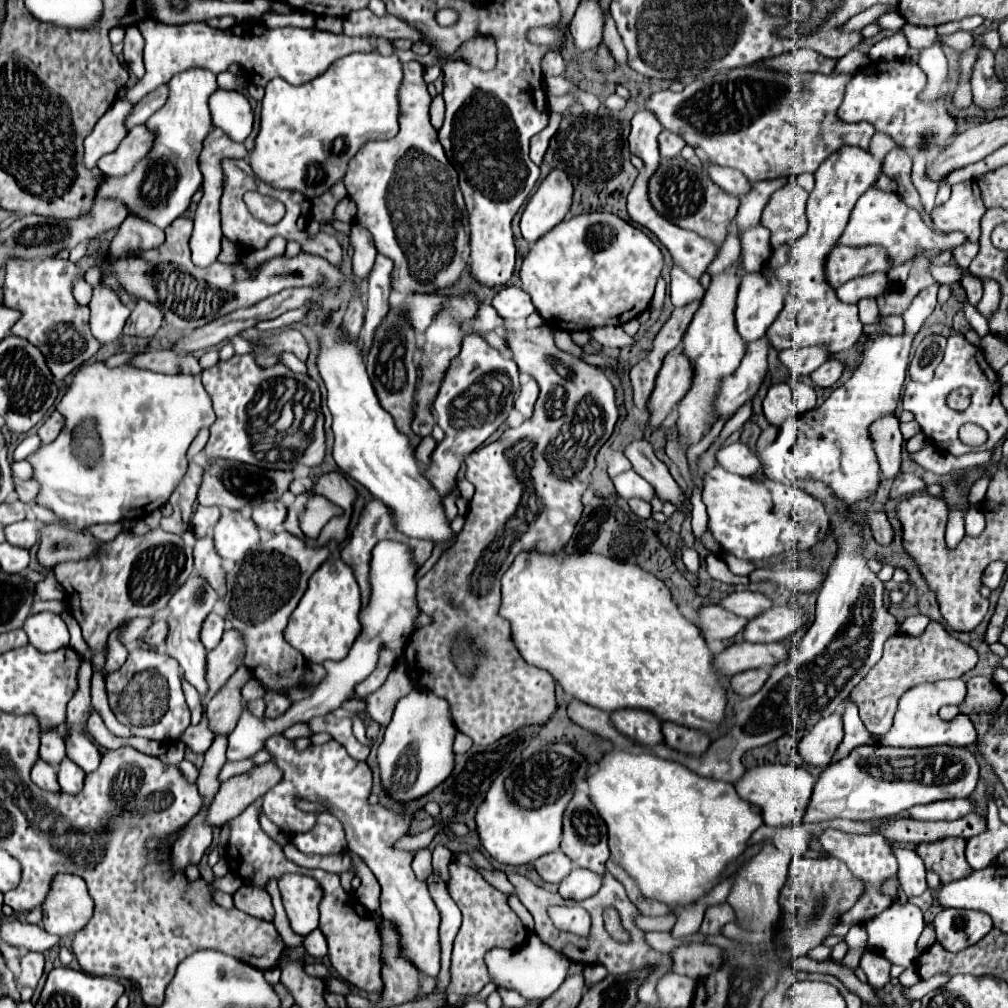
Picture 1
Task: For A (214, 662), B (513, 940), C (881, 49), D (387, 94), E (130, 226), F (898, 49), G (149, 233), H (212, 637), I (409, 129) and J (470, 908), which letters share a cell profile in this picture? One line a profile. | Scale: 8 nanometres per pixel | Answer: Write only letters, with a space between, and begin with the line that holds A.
A
B J
C F
D
E G
H
I

